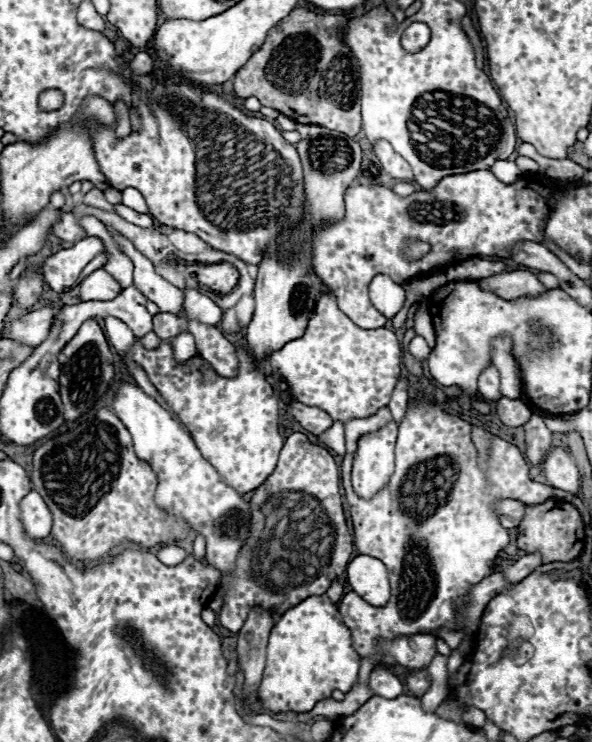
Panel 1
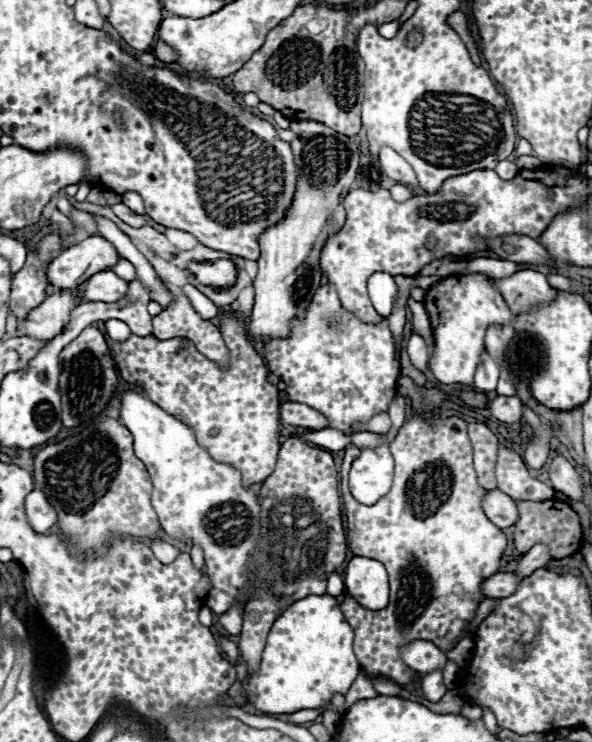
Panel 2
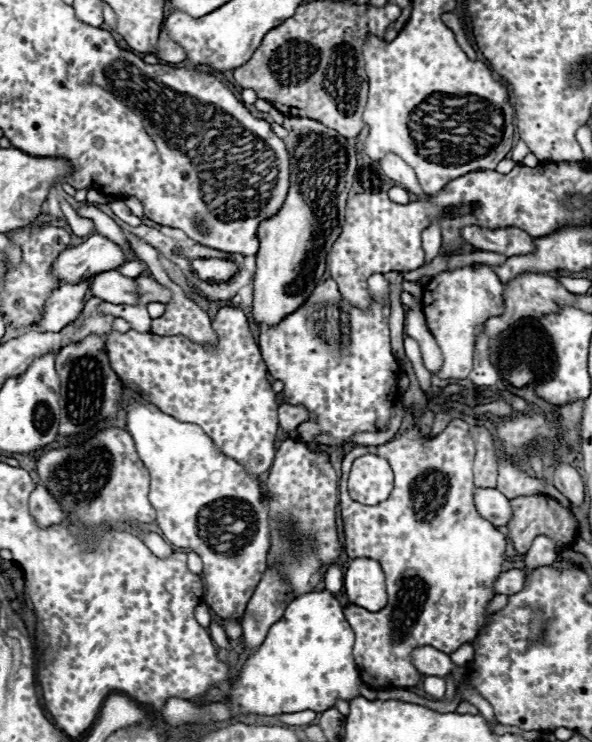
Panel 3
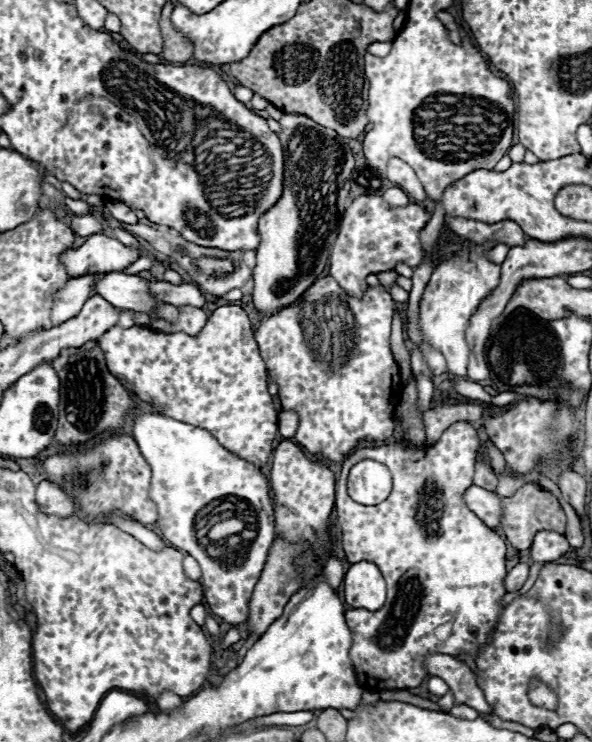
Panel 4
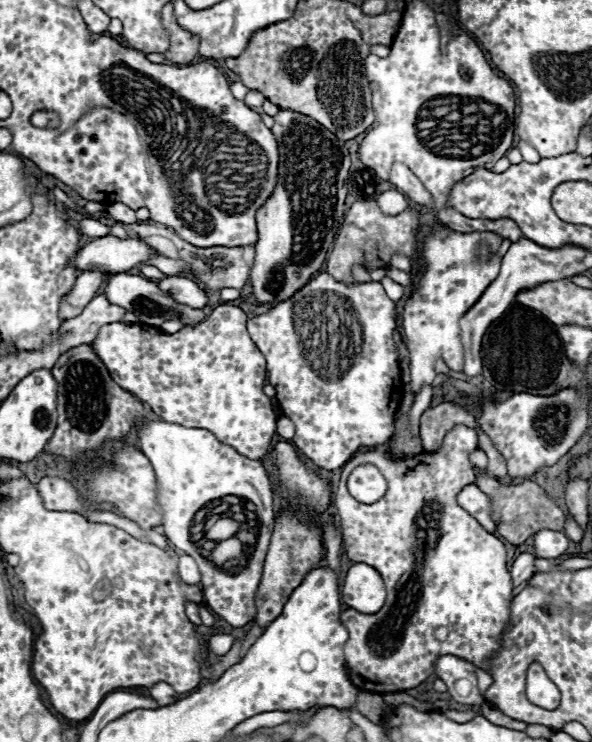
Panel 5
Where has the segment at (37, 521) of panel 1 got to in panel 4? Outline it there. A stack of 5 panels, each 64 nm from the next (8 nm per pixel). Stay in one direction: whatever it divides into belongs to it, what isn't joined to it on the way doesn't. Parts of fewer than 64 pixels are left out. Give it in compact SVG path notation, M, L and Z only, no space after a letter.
M48 480L38 484L38 488L36 488L36 504L38 504L42 514L60 516L60 518L66 518L66 516L74 514L74 510L76 510L70 496L62 488L58 488L56 484L52 484Z

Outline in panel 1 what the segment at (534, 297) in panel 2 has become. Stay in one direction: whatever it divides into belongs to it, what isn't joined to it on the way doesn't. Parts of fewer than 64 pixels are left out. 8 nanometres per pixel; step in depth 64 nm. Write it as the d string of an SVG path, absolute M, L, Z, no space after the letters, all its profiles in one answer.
M526 270L502 272L502 274L488 276L488 278L476 278L474 282L480 288L504 300L516 300L520 296L540 296L546 292L546 288L538 282L538 278Z

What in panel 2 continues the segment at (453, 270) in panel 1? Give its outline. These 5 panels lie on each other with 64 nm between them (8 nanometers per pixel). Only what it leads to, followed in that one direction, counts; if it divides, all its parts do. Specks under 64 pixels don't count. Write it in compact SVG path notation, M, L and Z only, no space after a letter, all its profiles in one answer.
M482 257L471 260L464 270L453 273L452 275L482 273L494 278L506 278L512 272L518 272L520 268L524 268L524 266L522 264L516 264L516 262Z

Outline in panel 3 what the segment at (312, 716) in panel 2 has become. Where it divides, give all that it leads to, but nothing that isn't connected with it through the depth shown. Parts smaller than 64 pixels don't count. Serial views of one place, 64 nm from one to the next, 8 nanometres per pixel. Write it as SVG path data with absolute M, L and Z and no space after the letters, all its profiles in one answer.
M302 710L302 712L294 712L294 714L282 714L282 716L278 716L278 722L286 724L286 726L308 726L312 722L312 712Z

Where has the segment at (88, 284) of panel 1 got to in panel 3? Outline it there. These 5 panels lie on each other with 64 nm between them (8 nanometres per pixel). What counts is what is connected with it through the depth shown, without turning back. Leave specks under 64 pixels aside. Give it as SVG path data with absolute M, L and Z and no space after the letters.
M108 270L92 276L90 294L110 304L136 304L138 300L134 280L122 276L118 270Z

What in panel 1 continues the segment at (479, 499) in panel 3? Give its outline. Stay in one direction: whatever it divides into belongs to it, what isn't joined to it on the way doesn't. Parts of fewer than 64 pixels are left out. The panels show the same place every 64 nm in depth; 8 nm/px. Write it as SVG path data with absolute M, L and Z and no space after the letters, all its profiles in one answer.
M500 500L496 504L496 512L504 528L516 528L524 520L526 504L520 500Z

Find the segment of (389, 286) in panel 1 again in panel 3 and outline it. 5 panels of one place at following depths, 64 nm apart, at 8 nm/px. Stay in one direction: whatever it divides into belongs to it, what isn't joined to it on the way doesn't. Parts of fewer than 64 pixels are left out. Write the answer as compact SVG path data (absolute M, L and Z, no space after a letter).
M372 274L368 280L368 288L370 294L374 296L376 302L386 304L386 296L388 296L388 280L384 278L384 274Z

